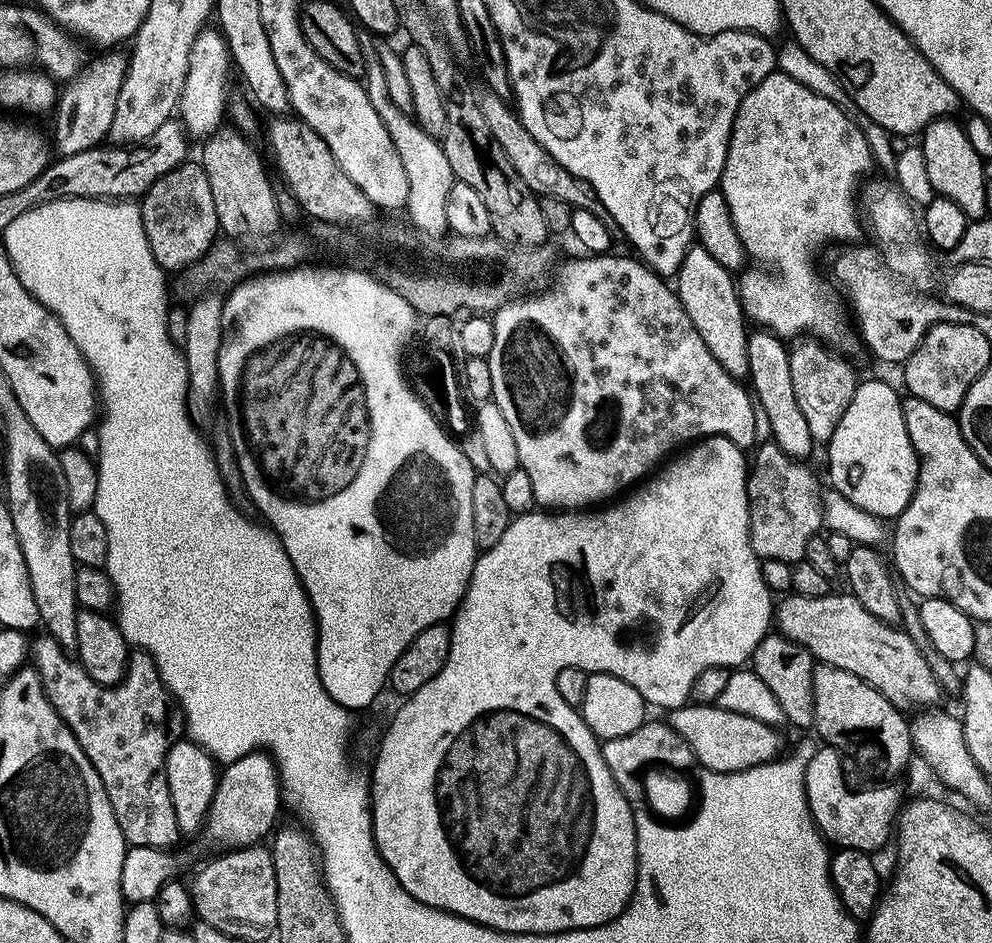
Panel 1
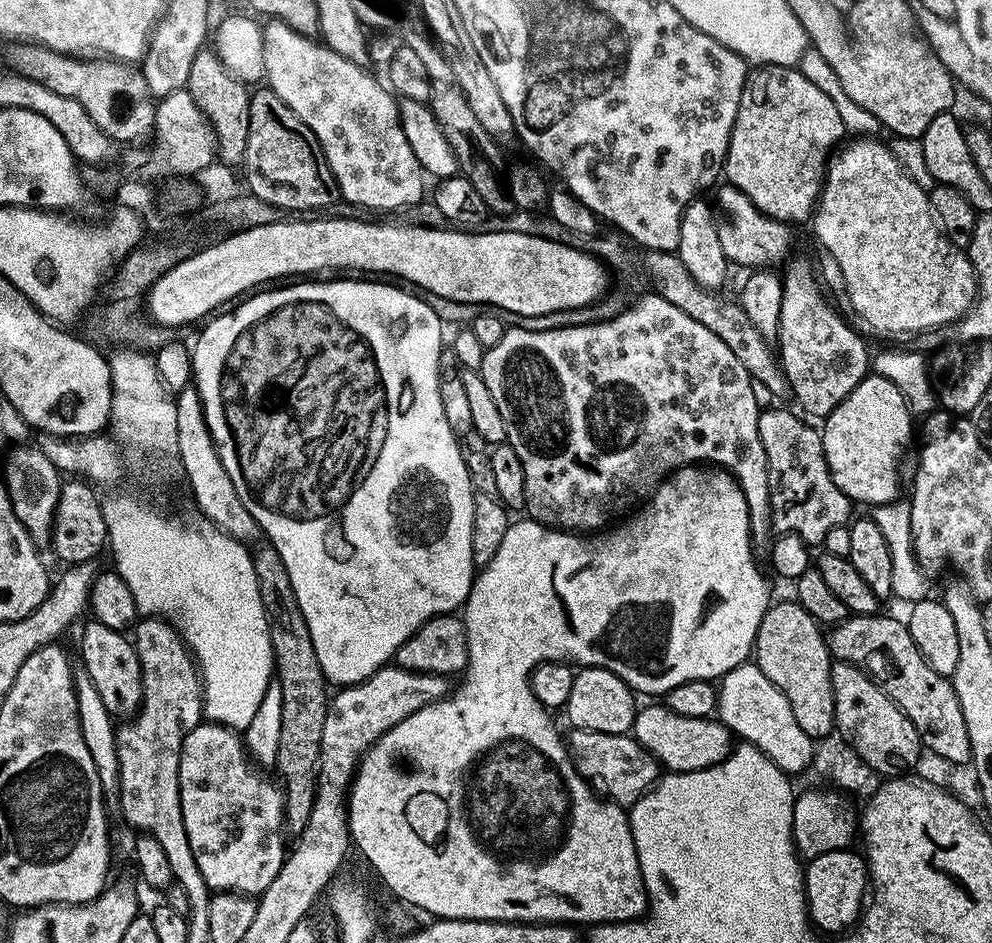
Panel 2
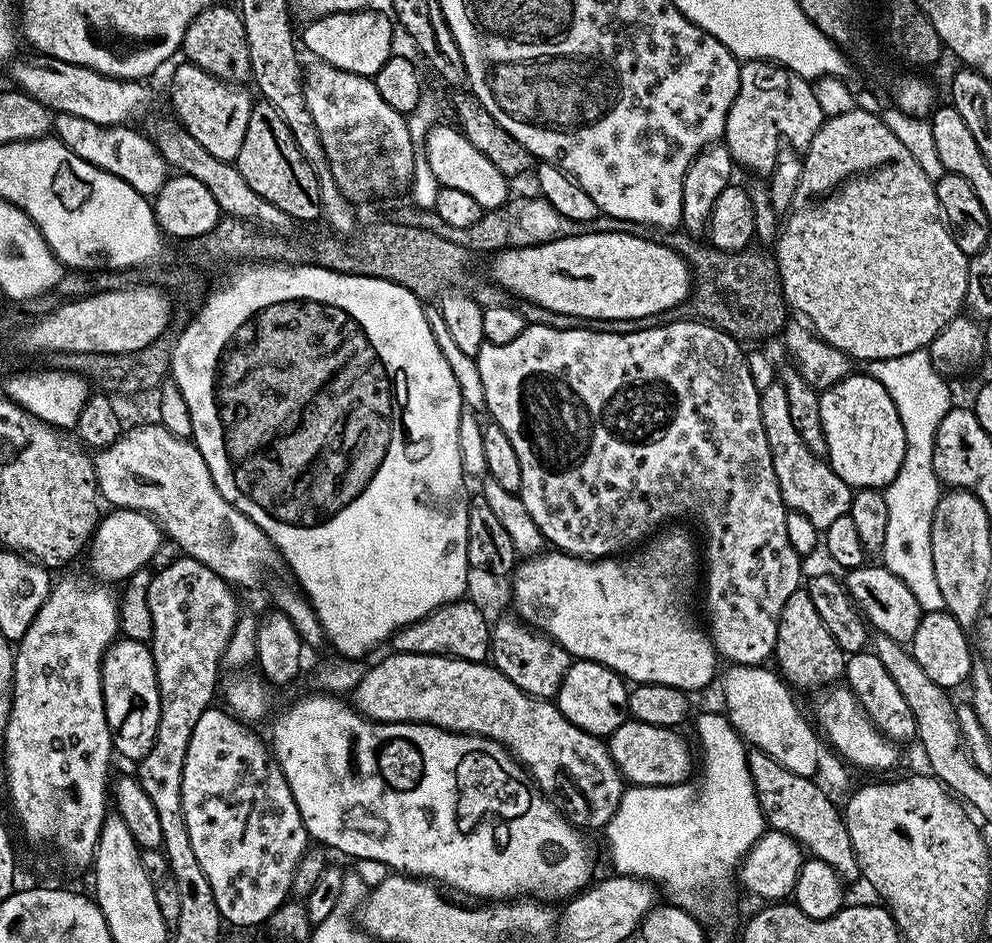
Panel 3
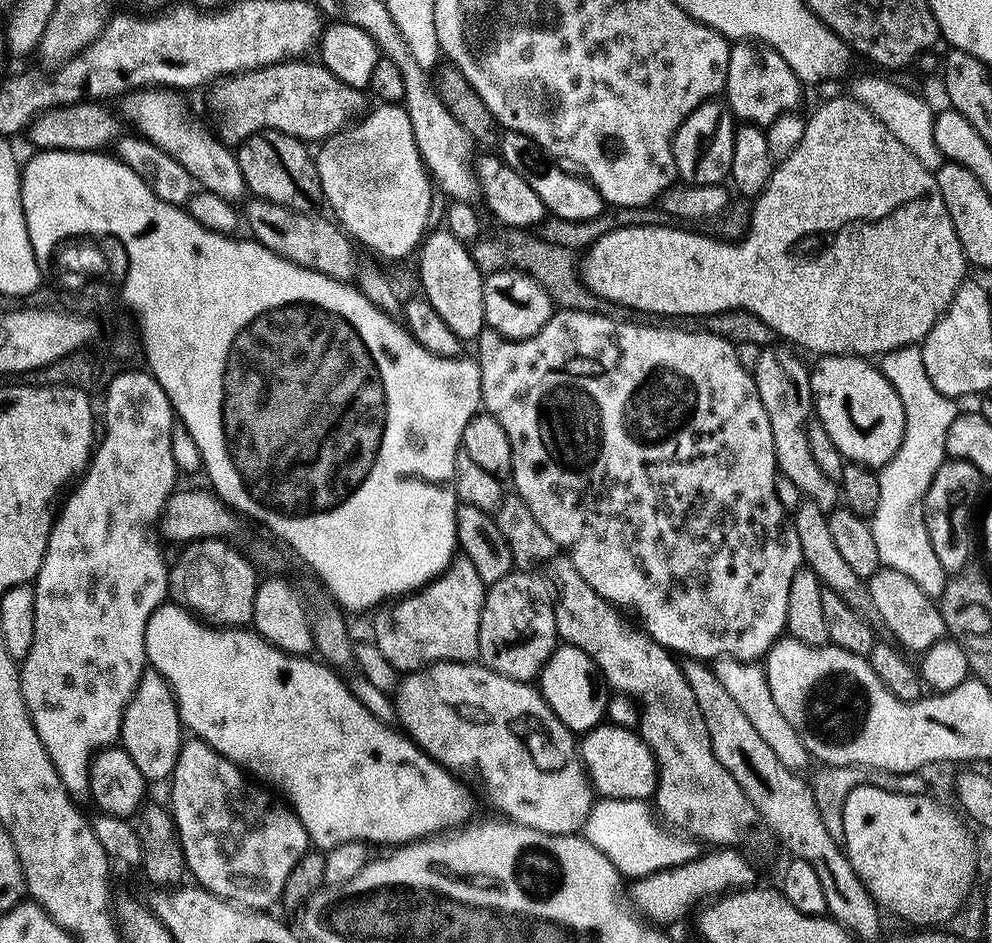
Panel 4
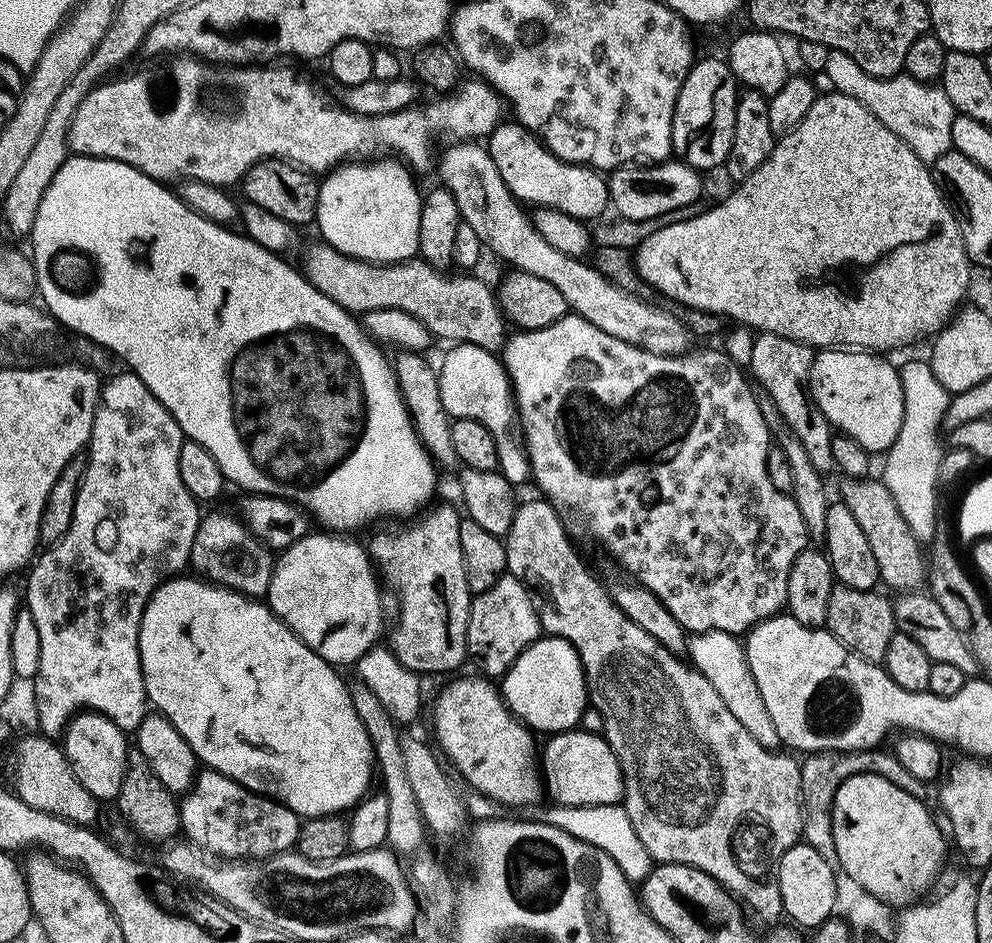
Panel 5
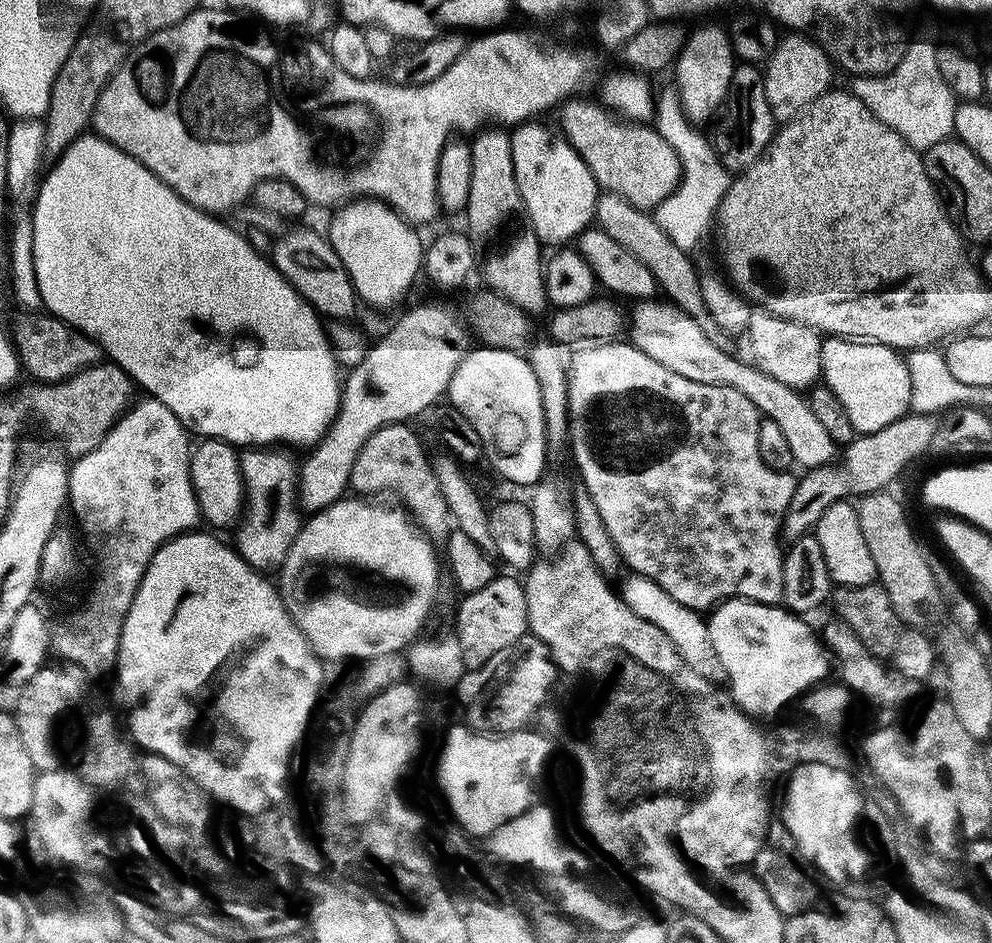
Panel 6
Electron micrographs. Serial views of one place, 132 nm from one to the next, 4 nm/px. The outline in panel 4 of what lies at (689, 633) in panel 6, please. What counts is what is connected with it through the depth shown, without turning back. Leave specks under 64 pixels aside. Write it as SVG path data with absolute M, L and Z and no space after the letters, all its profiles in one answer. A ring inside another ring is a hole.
M721 658L715 661L714 671L718 682L726 686L730 698L738 702L738 707L746 714L746 719L752 723L754 730L758 730L759 736L773 748L774 754L778 754L780 761L793 770L804 770L800 768L810 764L810 757L804 748L802 738L798 738L794 726L790 726L790 722L782 718L782 710L778 710L774 703L774 694L770 694L770 686L763 667L756 662Z

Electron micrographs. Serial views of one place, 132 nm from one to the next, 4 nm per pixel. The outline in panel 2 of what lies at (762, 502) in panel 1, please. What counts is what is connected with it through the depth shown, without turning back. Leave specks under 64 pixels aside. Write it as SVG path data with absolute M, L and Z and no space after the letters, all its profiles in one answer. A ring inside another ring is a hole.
M765 411L760 418L760 433L762 434L762 450L764 451L764 463L766 471L764 479L764 508L762 504L762 528L772 535L773 541L793 540L802 547L815 550L827 541L830 530L834 526L845 523L849 518L848 507L850 501L848 495L834 482L834 478L828 469L826 454L824 453L824 441L821 433L811 428L811 423L803 424L795 420L788 412Z

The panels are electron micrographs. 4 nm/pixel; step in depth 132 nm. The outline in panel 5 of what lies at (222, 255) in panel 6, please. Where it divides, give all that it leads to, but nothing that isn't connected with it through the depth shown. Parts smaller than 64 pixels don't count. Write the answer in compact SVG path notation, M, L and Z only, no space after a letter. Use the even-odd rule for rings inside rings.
M75 154L69 155L64 165L58 170L58 174L54 174L54 182L50 182L50 186L46 186L46 194L42 194L42 206L38 206L38 214L34 218L34 226L30 233L30 241L32 240L30 259L36 265L38 296L44 299L42 304L48 315L56 321L57 325L64 327L65 324L70 331L77 332L75 334L77 337L93 340L101 349L111 353L119 363L121 360L124 363L121 365L127 371L132 372L138 378L142 378L142 382L146 382L146 386L152 391L154 398L158 398L158 402L162 406L166 406L166 410L170 410L170 414L178 422L178 426L183 430L185 437L194 442L198 442L202 446L206 446L206 450L210 450L210 454L214 454L214 462L218 462L225 481L229 485L237 484L238 487L245 488L243 491L248 494L277 496L283 500L288 500L291 504L298 504L305 512L314 517L315 523L316 520L320 523L317 525L323 526L325 529L331 530L336 534L351 533L351 528L360 528L363 524L368 524L371 520L378 519L379 516L404 516L400 518L408 518L411 517L408 516L411 512L417 511L416 513L419 513L429 503L427 500L431 498L432 491L436 488L436 472L438 473L438 468L413 428L408 408L404 404L403 394L398 381L396 381L396 374L393 372L393 365L390 363L388 356L387 358L384 357L385 349L365 332L363 323L353 313L346 311L342 306L338 306L338 302L326 298L326 294L322 294L306 279L303 271L296 269L295 272L284 261L287 259L281 258L277 253L266 250L262 246L258 246L254 241L248 239L247 236L241 234L239 231L229 230L227 227L215 224L198 214L194 214L194 210L190 210L185 206L180 201L179 195L173 189L171 192L168 188L171 187L165 186L161 181L151 180L150 177L142 174L137 168L131 168L117 160L103 160L102 158L94 158L93 156L77 156Z

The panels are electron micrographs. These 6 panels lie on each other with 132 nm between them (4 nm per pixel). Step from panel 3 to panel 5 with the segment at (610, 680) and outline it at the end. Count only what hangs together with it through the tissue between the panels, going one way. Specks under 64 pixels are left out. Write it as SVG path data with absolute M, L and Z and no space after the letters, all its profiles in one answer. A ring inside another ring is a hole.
M541 635L510 666L510 670L502 677L502 695L504 701L508 703L508 709L519 718L522 723L528 725L533 733L548 732L571 732L577 727L584 713L584 709L589 707L588 687L584 677L584 667L580 661L578 650L570 641L564 640L561 636Z

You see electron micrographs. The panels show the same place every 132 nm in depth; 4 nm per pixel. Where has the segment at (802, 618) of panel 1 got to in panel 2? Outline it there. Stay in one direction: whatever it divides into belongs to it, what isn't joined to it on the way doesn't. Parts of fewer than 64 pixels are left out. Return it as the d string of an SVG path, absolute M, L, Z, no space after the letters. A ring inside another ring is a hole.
M848 606L843 615L837 620L824 622L822 631L827 639L828 647L833 653L836 652L841 661L855 664L871 676L873 682L879 686L887 696L910 718L910 722L916 727L916 733L920 736L921 745L946 760L956 764L969 764L972 760L972 747L970 746L969 734L966 732L966 724L962 719L961 702L957 696L953 677L947 672L938 670L930 658L918 646L918 642L912 633L912 625L907 619L904 620L892 610L870 610L866 606Z

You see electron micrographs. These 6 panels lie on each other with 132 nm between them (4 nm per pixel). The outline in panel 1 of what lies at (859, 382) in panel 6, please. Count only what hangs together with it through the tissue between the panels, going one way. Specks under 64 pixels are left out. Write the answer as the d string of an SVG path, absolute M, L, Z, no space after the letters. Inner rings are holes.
M868 380L857 383L854 398L838 422L838 430L828 440L828 476L832 479L831 487L840 491L846 498L869 514L879 518L895 518L903 514L906 506L916 493L916 473L918 461L912 449L910 434L906 430L904 405L901 393L896 393L884 380Z

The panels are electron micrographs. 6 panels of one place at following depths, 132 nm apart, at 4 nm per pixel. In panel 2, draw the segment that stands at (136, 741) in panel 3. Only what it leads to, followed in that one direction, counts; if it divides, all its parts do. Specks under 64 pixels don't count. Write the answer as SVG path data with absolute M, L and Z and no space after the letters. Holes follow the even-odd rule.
M89 619L87 623L88 625L80 632L79 663L90 674L94 690L98 690L102 703L113 718L135 717L137 710L140 709L140 699L144 697L135 643L125 633L110 630L110 626L102 626L102 622Z

